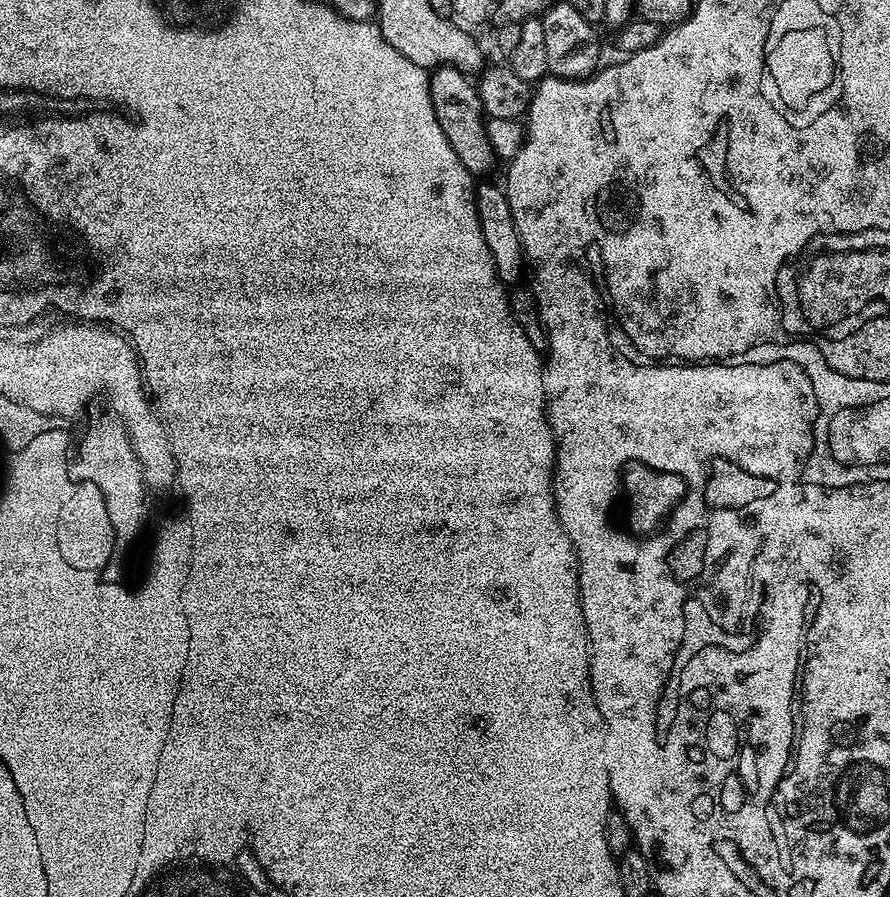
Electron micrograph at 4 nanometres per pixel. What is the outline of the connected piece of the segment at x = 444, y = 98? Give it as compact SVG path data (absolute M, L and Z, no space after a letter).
M442 64L429 75L428 85L440 125L448 135L450 146L454 146L460 161L473 174L490 171L494 153L487 138L486 115L473 77L452 64Z

